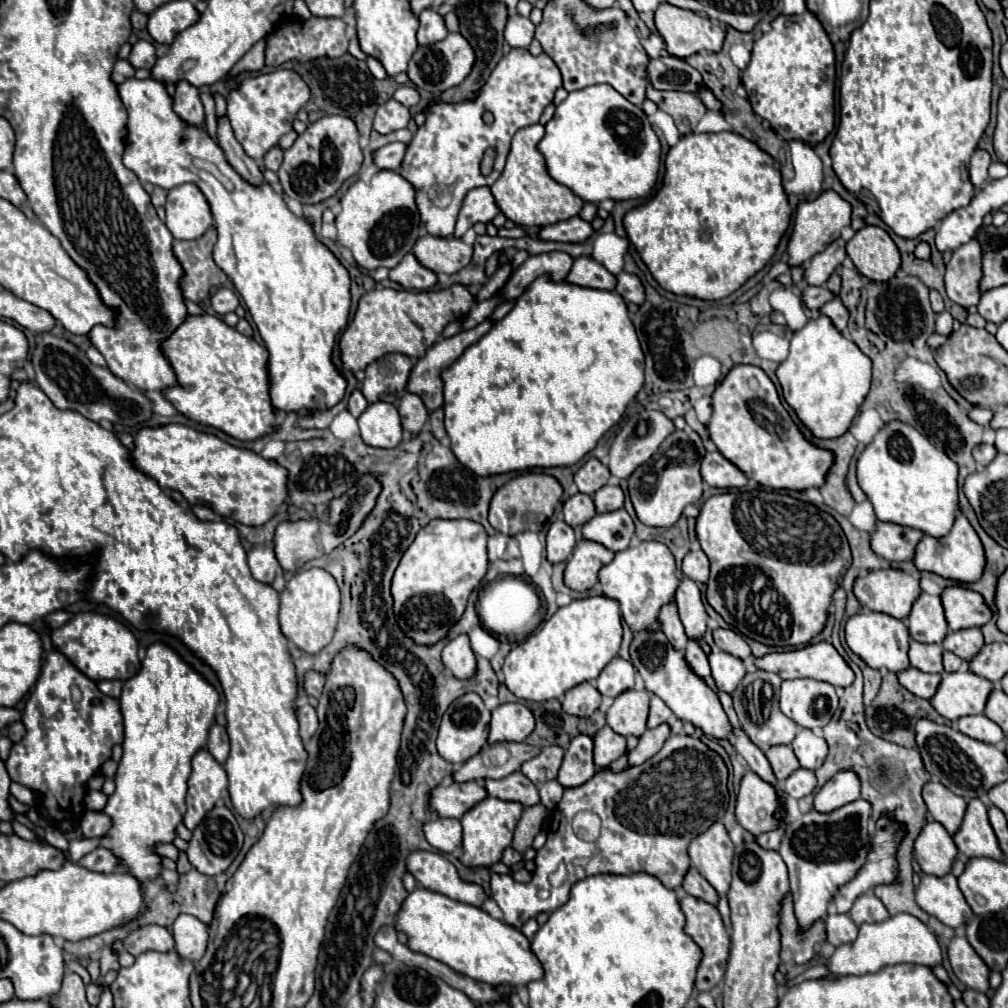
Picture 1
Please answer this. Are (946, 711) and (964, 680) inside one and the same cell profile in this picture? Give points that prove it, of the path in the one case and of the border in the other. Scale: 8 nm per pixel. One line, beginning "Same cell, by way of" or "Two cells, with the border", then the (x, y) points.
Same cell, by way of (948, 693)

